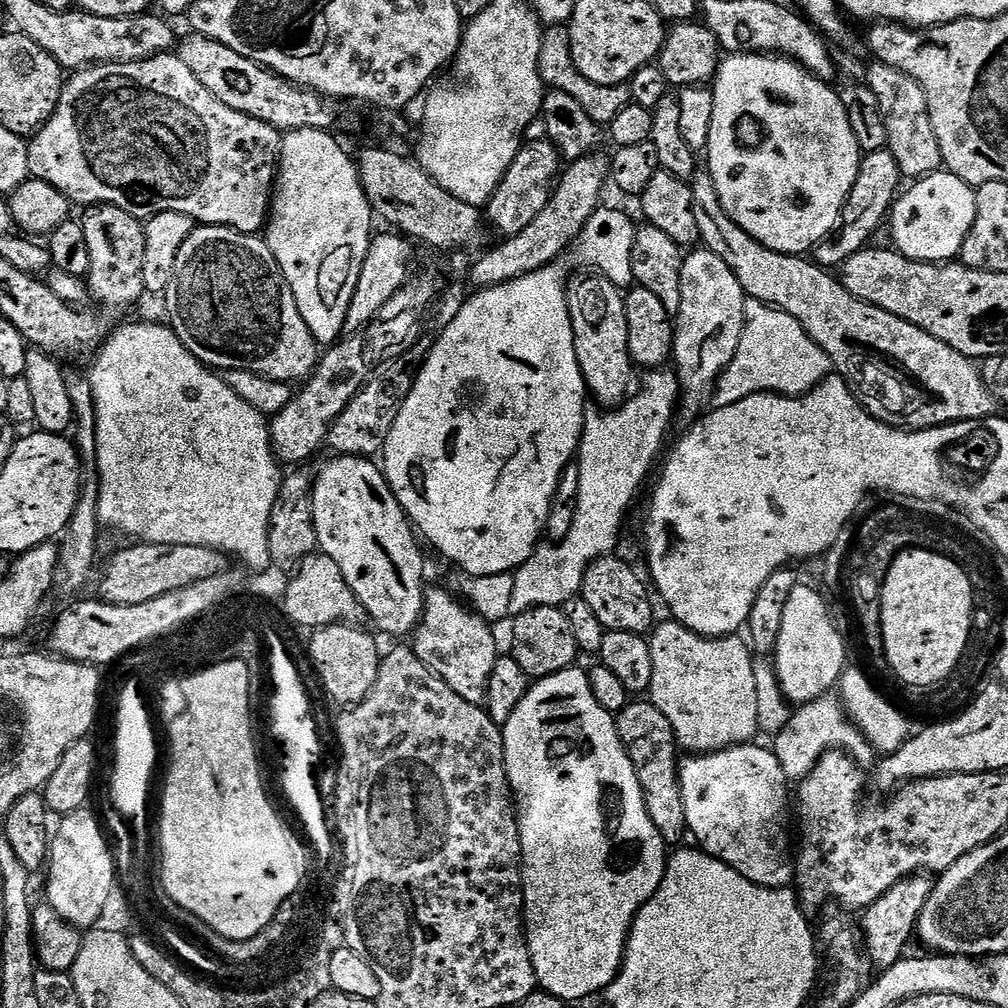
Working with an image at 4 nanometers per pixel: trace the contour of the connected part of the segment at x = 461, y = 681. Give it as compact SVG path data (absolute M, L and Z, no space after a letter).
M429 587L424 593L424 612L414 633L416 657L430 671L442 677L446 686L466 698L466 702L483 705L490 678L490 670L498 655L496 640L492 637L490 624L476 612L463 608L454 597L440 588Z

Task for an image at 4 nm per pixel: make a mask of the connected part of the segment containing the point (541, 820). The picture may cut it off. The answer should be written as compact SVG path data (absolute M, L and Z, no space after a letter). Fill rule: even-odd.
M573 666L555 672L552 676L539 677L529 687L518 710L502 725L504 733L504 765L508 781L512 787L512 798L516 805L516 815L520 822L520 878L524 893L524 939L528 942L530 958L534 966L537 985L549 996L556 996L565 1002L584 1000L595 992L603 993L611 986L623 966L628 934L635 922L635 916L646 906L663 881L668 868L669 853L664 840L658 834L650 814L646 810L644 791L638 782L638 774L630 762L624 743L616 729L616 716L598 706L598 698L590 690L588 673L580 666Z

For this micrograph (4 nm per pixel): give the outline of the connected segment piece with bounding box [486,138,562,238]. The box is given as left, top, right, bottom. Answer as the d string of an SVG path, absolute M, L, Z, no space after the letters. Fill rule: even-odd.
M539 139L533 144L525 143L521 147L520 153L514 158L514 162L510 162L510 170L506 170L502 182L488 199L486 205L487 223L489 220L501 232L501 237L517 236L522 230L526 230L526 226L530 226L530 222L534 222L534 218L538 218L538 214L542 214L546 202L552 197L553 187L562 171L562 157L548 139Z

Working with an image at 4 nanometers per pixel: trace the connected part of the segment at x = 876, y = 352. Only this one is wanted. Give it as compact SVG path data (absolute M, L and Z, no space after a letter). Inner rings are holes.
M697 175L691 181L690 187L692 217L696 219L703 247L718 254L718 258L722 258L722 262L726 262L726 266L734 270L734 278L738 278L745 297L760 300L763 304L790 314L804 327L806 334L810 334L810 338L814 338L814 342L822 346L822 350L830 358L833 369L848 384L854 399L875 420L881 420L892 428L915 430L938 428L941 424L957 424L963 420L988 420L997 415L998 401L984 385L981 369L977 365L975 368L972 365L975 363L969 357L946 346L946 342L938 342L938 338L926 334L926 330L878 306L854 298L831 271L821 268L811 259L803 255L787 256L762 247L722 210L711 176Z

